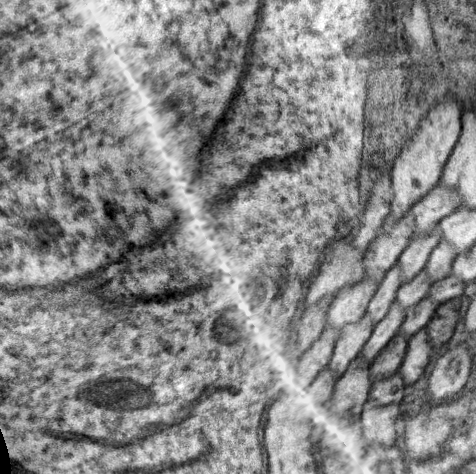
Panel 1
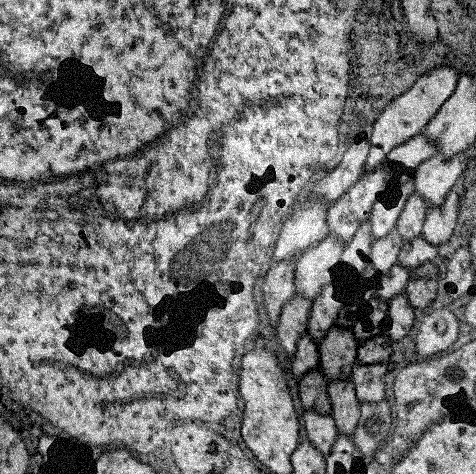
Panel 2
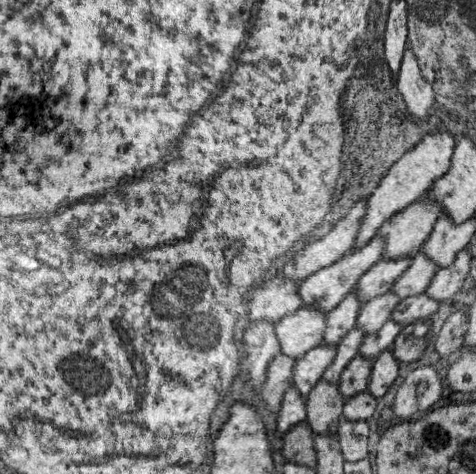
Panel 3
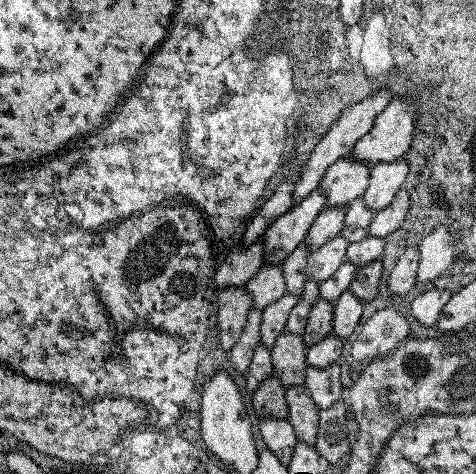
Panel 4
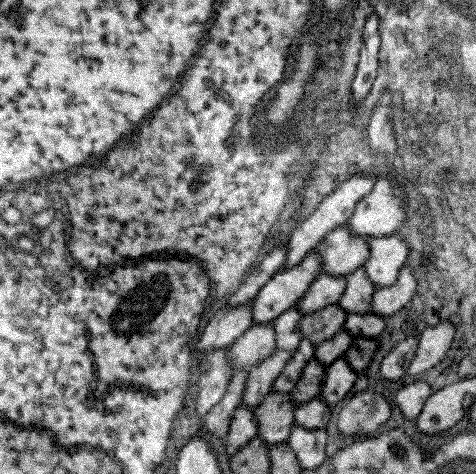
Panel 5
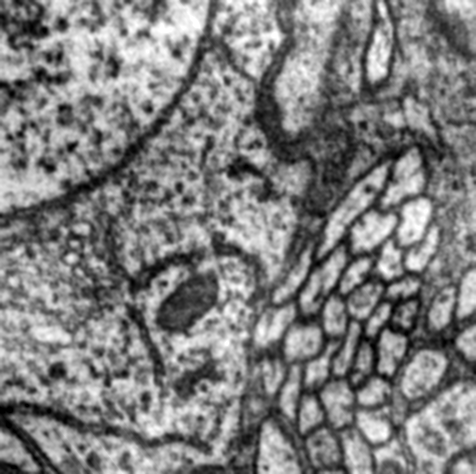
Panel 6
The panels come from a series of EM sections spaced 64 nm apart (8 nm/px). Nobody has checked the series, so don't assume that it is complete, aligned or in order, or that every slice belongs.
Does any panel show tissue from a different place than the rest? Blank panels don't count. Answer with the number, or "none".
none

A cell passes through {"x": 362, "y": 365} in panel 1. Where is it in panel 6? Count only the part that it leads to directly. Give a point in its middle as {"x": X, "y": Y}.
{"x": 338, "y": 397}

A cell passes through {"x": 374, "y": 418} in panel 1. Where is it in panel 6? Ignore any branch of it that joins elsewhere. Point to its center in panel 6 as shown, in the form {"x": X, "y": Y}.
{"x": 375, "y": 424}

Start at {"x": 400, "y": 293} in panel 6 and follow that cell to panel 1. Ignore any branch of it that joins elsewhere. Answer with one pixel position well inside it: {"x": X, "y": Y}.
{"x": 447, "y": 288}

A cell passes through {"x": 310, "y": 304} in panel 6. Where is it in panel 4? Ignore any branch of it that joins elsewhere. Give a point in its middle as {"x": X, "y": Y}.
{"x": 285, "y": 235}

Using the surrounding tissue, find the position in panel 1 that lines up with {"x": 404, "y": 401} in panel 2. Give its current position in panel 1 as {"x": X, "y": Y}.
{"x": 415, "y": 454}

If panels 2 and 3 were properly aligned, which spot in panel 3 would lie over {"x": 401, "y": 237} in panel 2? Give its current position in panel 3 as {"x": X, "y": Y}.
{"x": 404, "y": 291}

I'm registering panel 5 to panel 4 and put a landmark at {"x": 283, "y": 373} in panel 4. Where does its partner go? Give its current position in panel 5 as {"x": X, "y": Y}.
{"x": 271, "y": 426}

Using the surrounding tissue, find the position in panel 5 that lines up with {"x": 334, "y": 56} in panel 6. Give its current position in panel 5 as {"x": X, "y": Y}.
{"x": 322, "y": 88}

